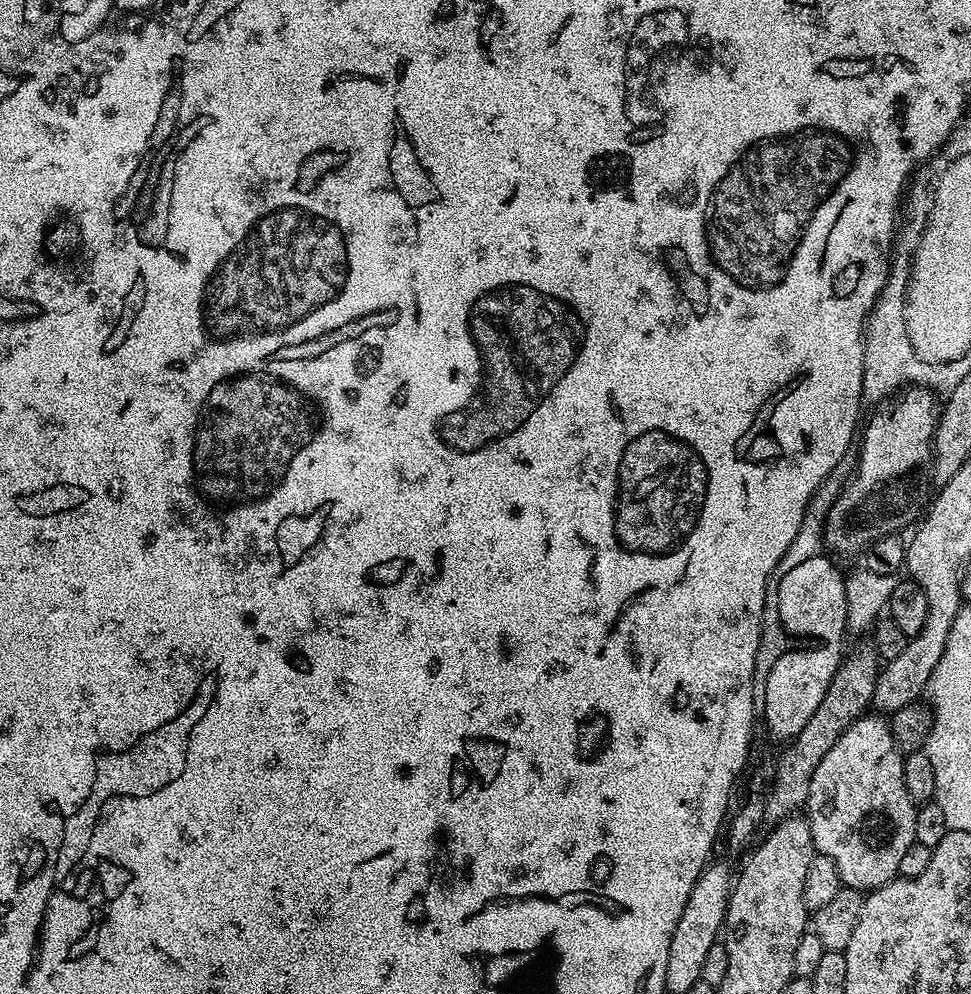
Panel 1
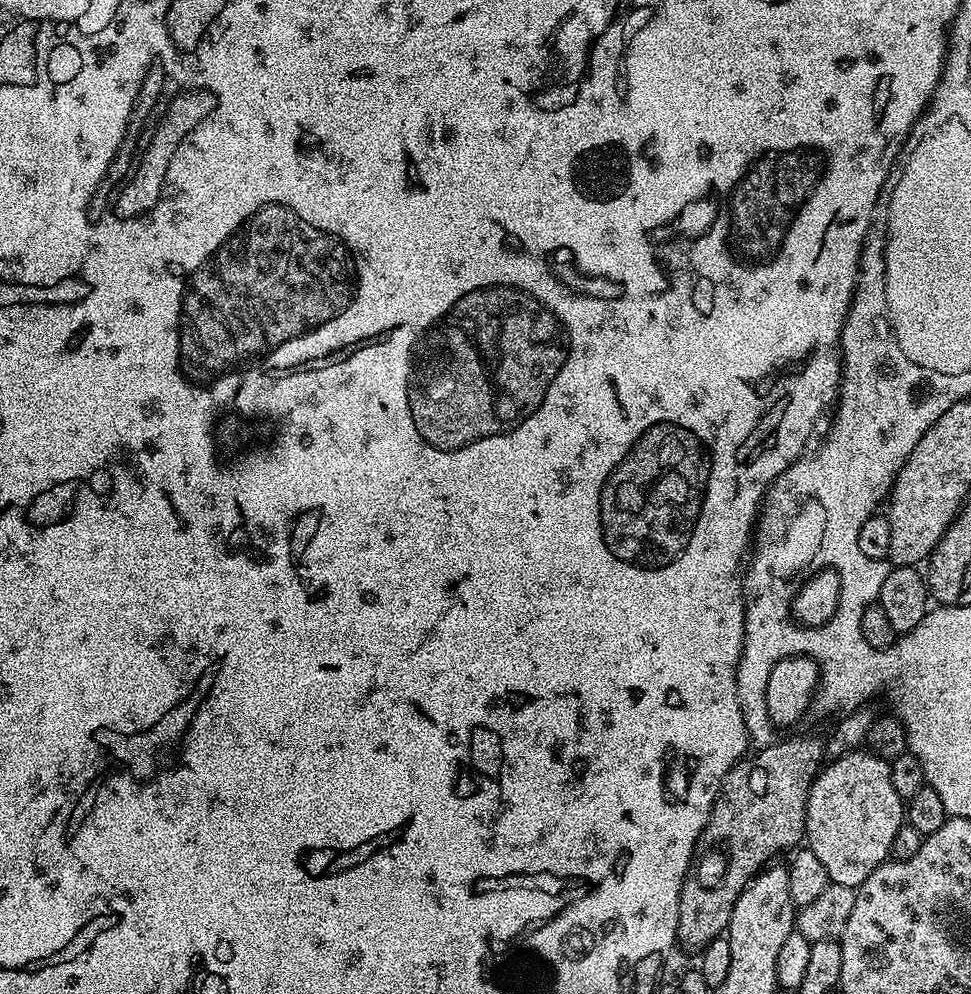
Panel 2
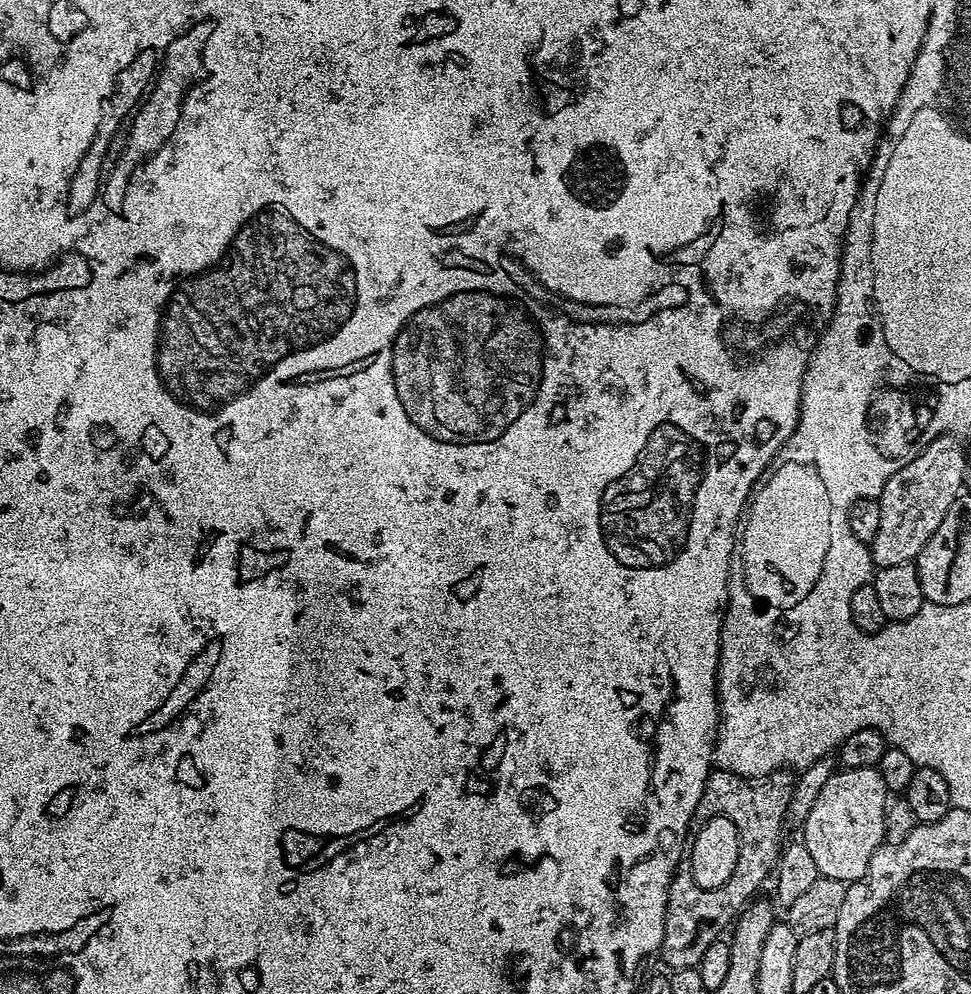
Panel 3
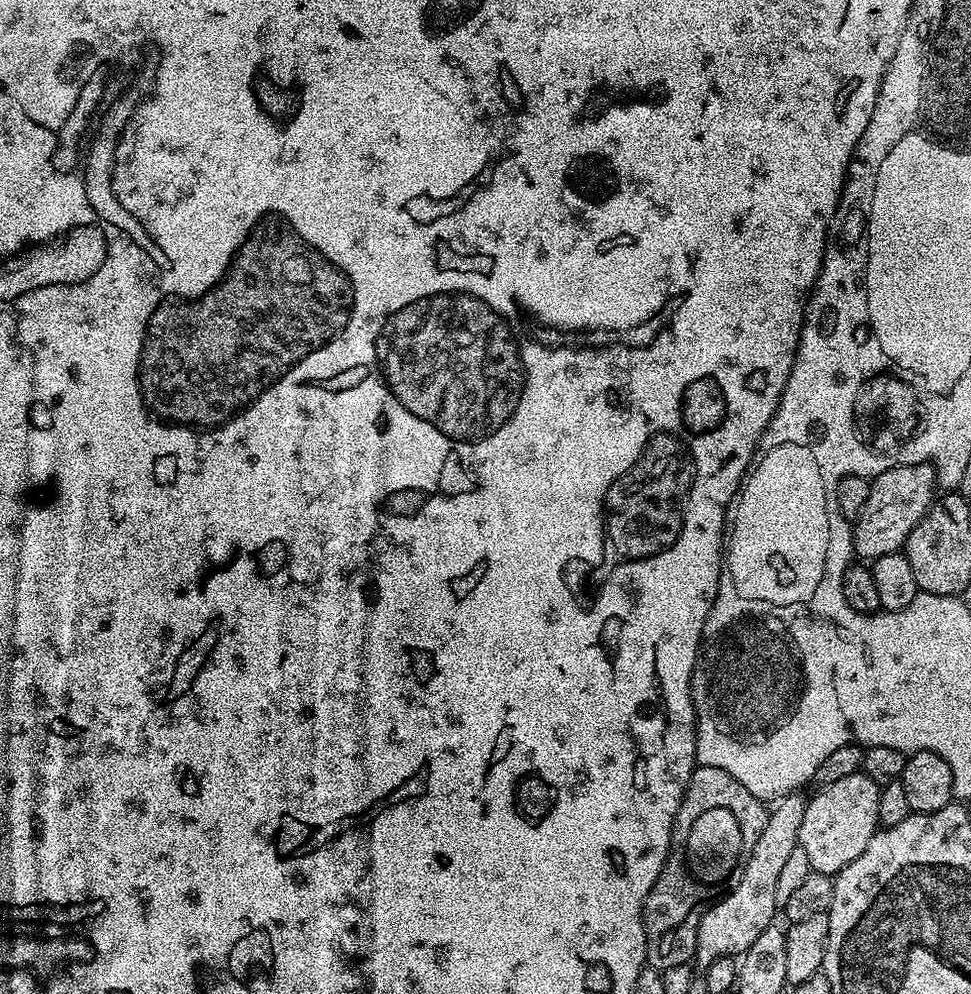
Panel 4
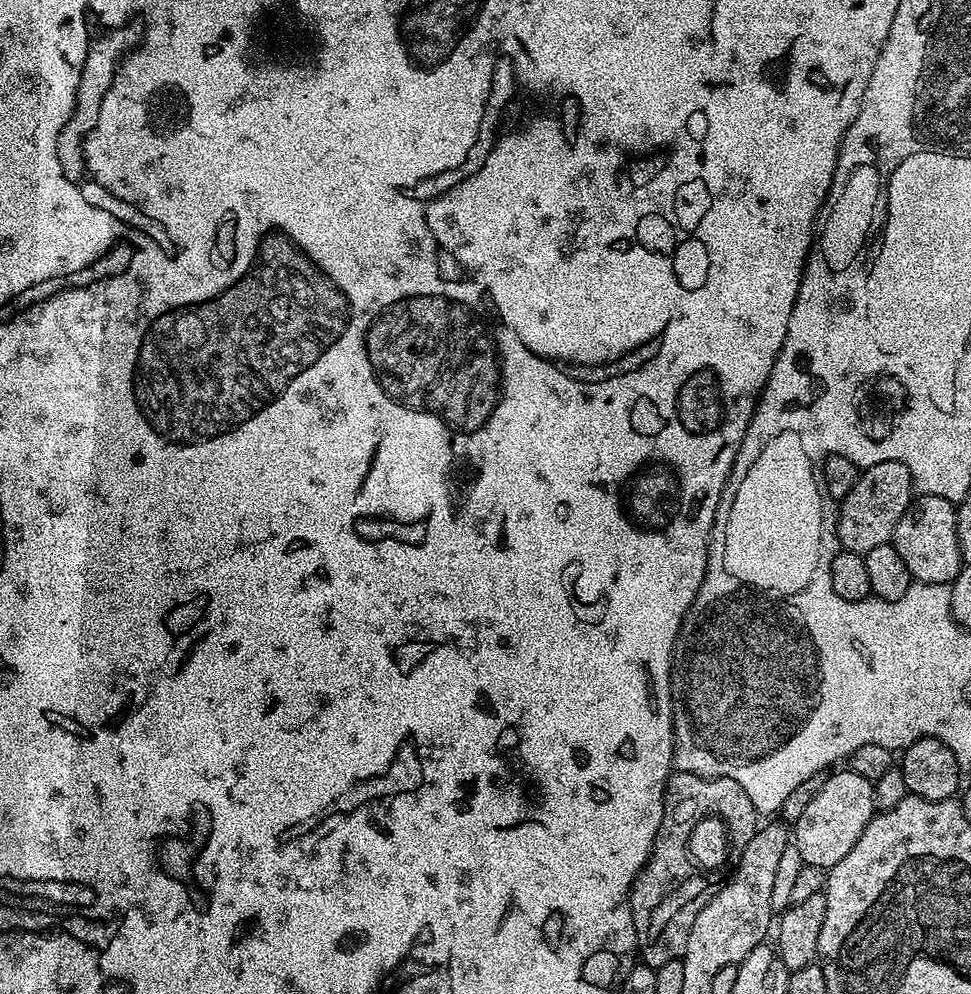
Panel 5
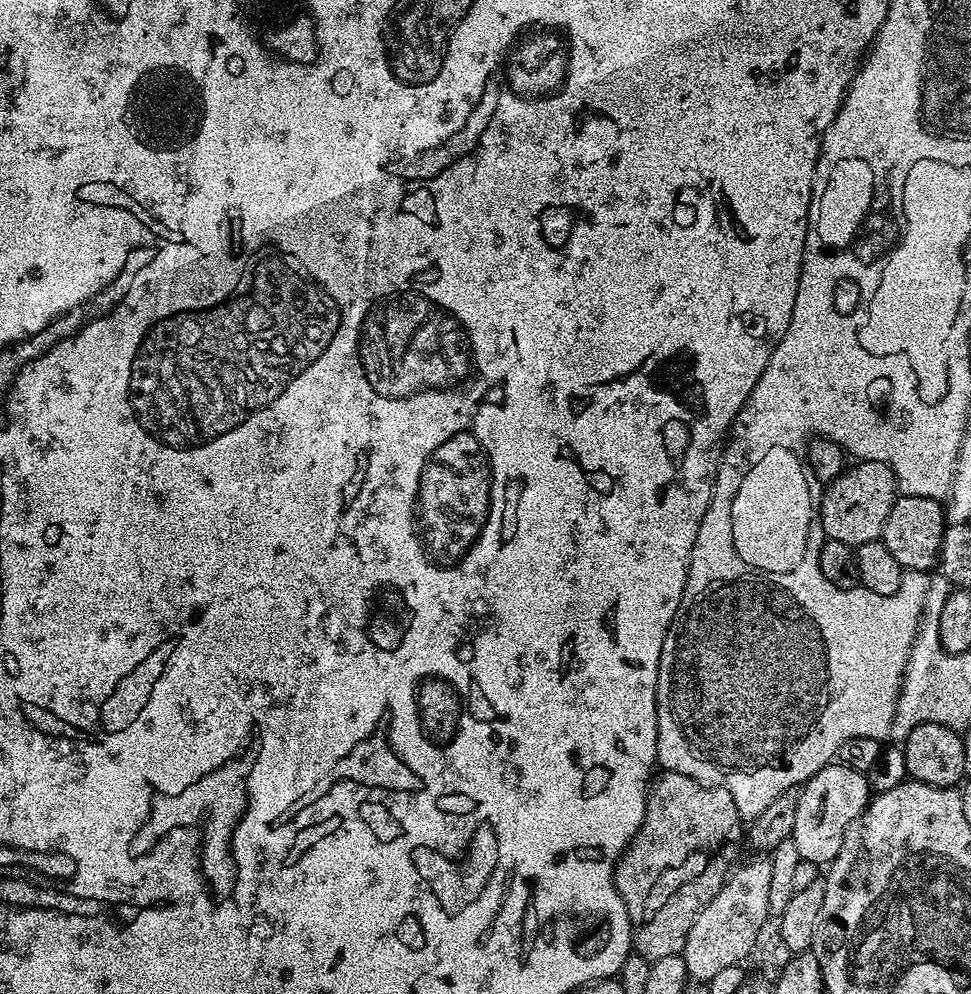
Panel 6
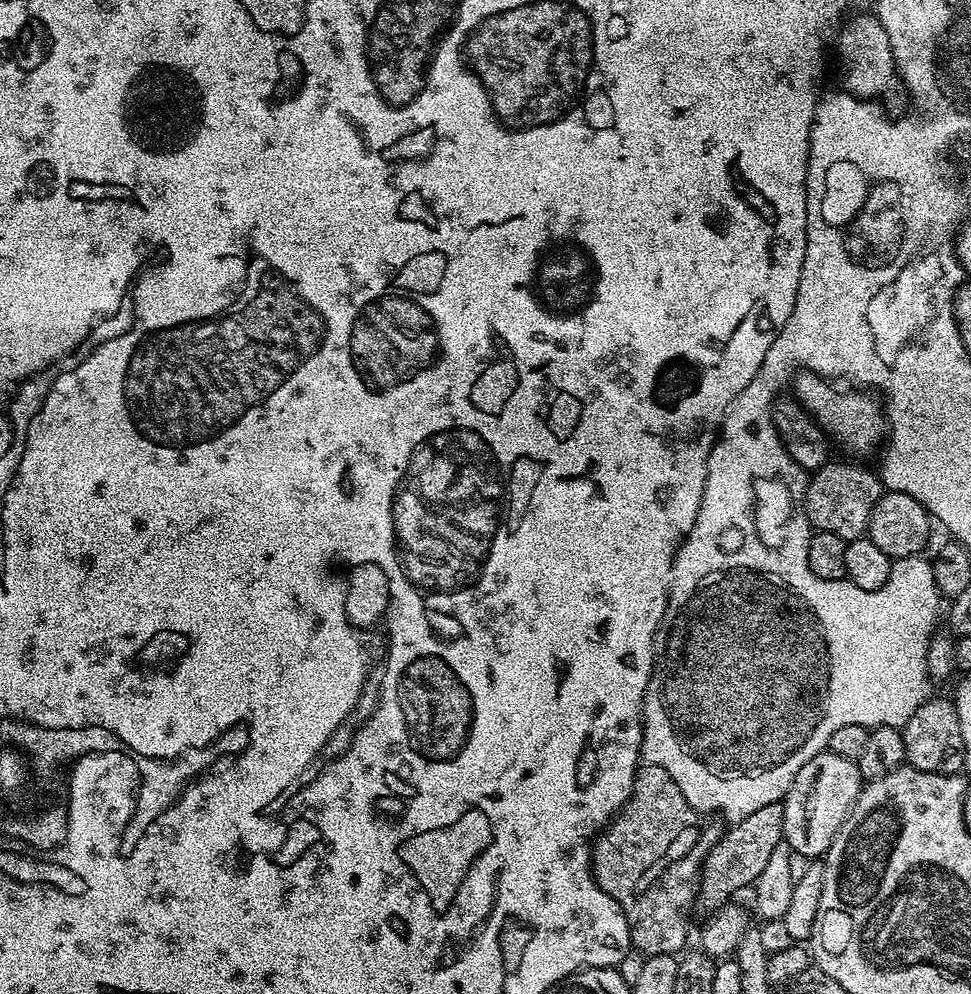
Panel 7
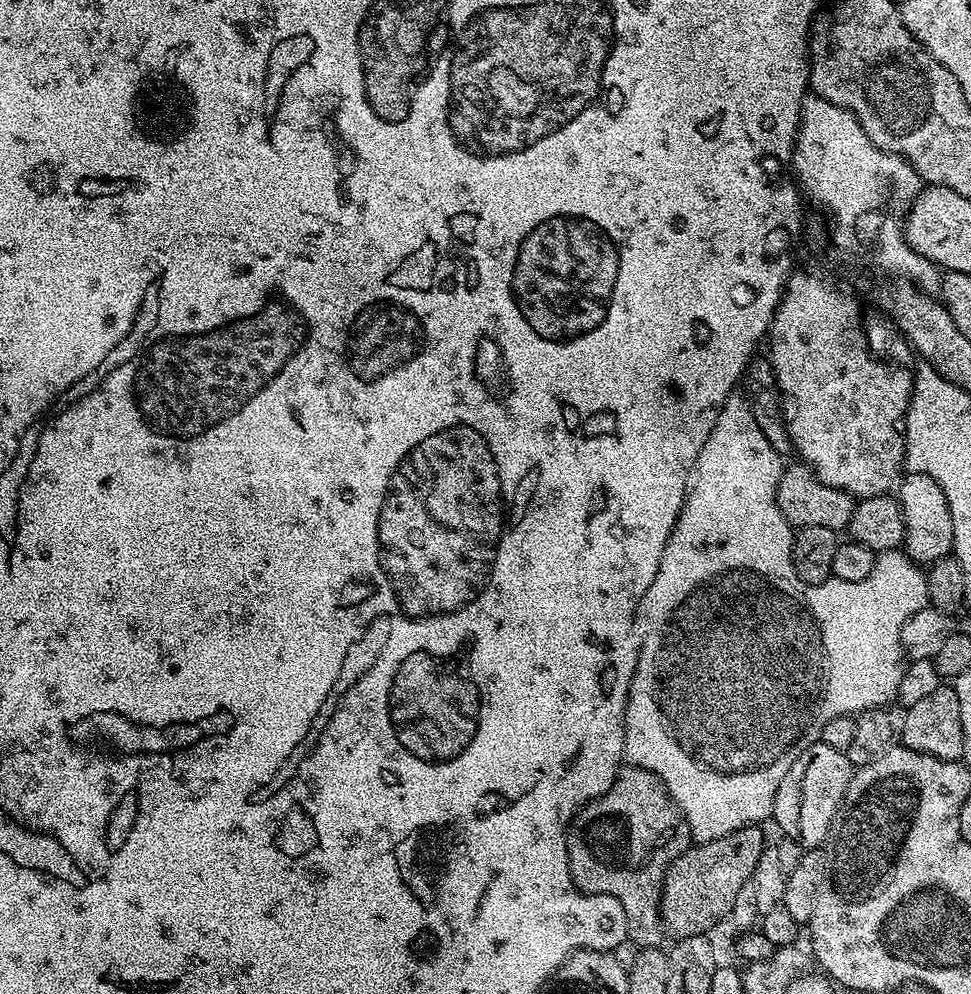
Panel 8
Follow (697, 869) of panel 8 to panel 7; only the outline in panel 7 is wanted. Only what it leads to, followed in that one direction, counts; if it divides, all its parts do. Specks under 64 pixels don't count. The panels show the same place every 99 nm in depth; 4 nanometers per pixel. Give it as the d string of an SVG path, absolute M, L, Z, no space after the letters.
M783 803L762 806L762 810L754 810L754 814L742 818L742 822L731 825L706 854L704 864L700 868L695 907L705 908L705 913L711 914L729 903L735 897L732 896L735 892L740 892L743 888L751 889L755 885L758 874L762 874L762 870L766 867L774 846L778 846L778 842L783 838Z

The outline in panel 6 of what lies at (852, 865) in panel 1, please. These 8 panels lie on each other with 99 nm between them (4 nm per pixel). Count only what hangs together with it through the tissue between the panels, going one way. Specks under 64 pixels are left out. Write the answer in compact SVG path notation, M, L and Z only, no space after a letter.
M833 762L822 770L818 770L818 774L814 774L809 778L799 789L799 793L798 810L794 814L794 830L790 839L794 842L794 846L798 846L800 858L808 862L814 862L819 866L827 866L836 857L838 850L842 850L842 842L846 838L846 830L863 814L864 807L868 804L870 789L867 775L858 770L850 770L850 766L845 764Z

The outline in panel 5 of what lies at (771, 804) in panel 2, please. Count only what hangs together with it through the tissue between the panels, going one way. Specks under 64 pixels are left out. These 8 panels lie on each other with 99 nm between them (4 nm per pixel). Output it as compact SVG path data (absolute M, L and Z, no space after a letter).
M673 771L664 791L662 826L644 869L632 883L630 897L638 956L643 963L654 969L683 957L686 938L690 938L690 926L694 926L698 910L702 910L702 906L710 902L712 893L718 887L717 881L704 877L707 875L693 863L688 850L692 827L707 821L709 817L724 821L731 851L736 854L746 850L746 842L754 838L758 827L758 813L754 802L750 802L750 794L746 794L746 790L742 790L742 786L734 782L734 778Z

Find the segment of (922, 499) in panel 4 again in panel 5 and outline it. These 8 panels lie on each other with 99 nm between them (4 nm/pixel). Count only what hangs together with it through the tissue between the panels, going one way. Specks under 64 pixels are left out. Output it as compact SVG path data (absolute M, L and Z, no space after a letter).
M878 462L874 466L863 469L854 482L854 490L839 501L840 512L836 517L836 539L839 547L845 552L861 554L874 550L874 546L882 546L891 541L894 526L898 526L898 518L906 514L914 499L912 475L902 462Z

